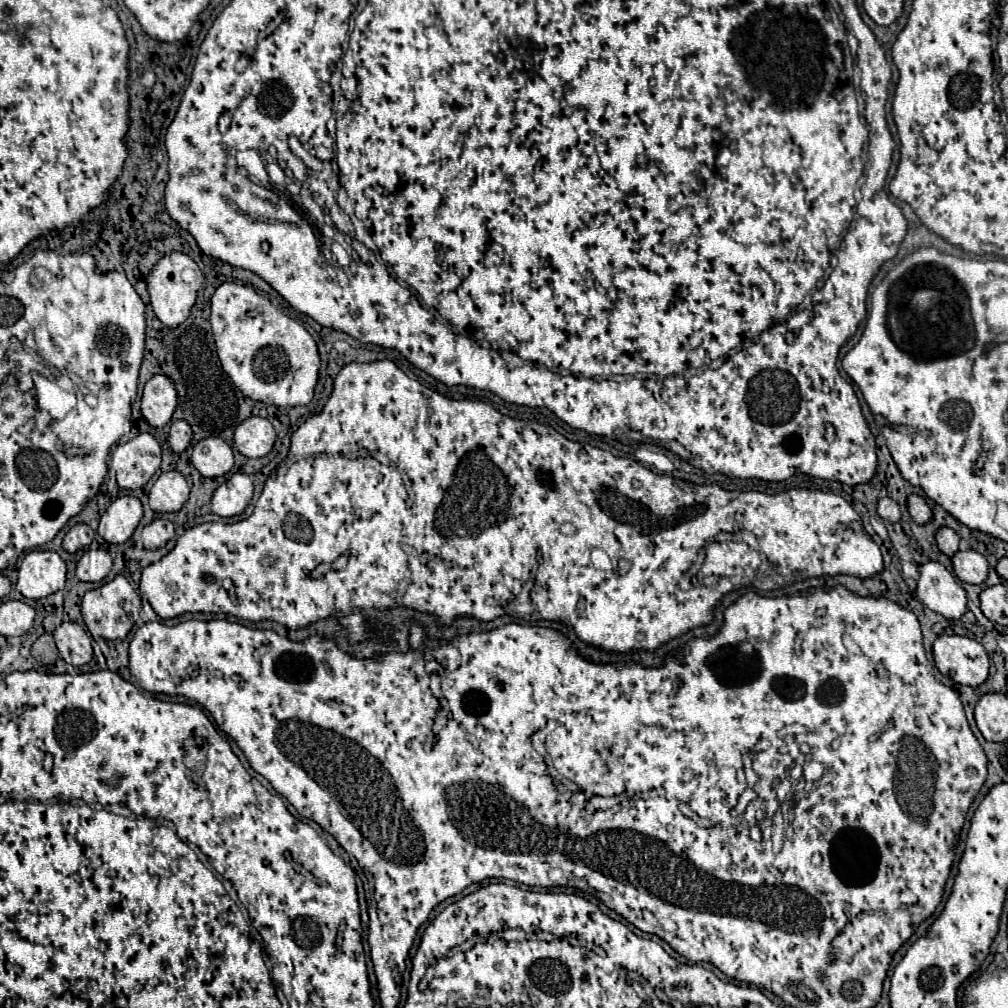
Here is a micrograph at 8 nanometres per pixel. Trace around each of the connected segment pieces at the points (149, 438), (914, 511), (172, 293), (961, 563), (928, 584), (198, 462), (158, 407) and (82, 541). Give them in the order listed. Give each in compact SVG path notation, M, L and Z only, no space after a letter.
M138 433L114 449L110 465L122 489L140 489L160 467L160 443L152 433Z
M912 493L910 497L908 497L908 511L910 511L910 517L916 521L916 523L928 523L930 519L932 519L932 511L930 511L930 507L926 505L926 501L920 497L920 495L916 495L916 493Z
M170 253L162 257L148 277L148 293L150 293L152 309L158 315L158 319L168 327L178 327L182 321L186 321L202 281L204 281L202 271L186 253Z
M958 549L952 557L952 567L954 567L954 573L958 575L960 581L966 581L966 583L984 583L984 579L988 577L988 563L984 559L984 555L976 553L974 549Z
M938 561L922 565L916 595L928 609L944 615L946 619L960 619L966 611L966 591Z
M208 437L194 445L190 461L200 471L202 477L216 479L232 469L234 465L232 447L224 443L220 437Z
M158 373L144 385L142 415L152 427L164 427L178 403L178 395L170 377Z
M78 523L78 525L74 525L74 527L66 533L62 547L64 547L68 553L76 553L76 551L80 551L80 549L86 549L86 547L92 543L94 535L96 535L96 533L94 533L88 525Z

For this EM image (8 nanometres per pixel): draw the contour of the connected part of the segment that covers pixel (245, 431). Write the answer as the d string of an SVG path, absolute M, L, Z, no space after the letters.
M248 417L234 431L234 447L250 459L264 457L276 441L272 423L264 417Z

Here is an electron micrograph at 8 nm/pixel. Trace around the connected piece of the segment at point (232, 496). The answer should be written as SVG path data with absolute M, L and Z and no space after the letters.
M234 473L214 491L210 509L220 517L240 515L246 509L248 501L252 499L252 491L254 491L252 479L246 473Z

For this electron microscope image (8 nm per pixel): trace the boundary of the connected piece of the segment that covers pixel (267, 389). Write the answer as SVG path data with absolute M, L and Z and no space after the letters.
M222 283L211 297L210 309L210 325L222 369L246 397L276 407L308 405L312 401L314 387L318 381L320 357L314 337L300 323L284 315L276 305L272 305L252 287L240 283Z

